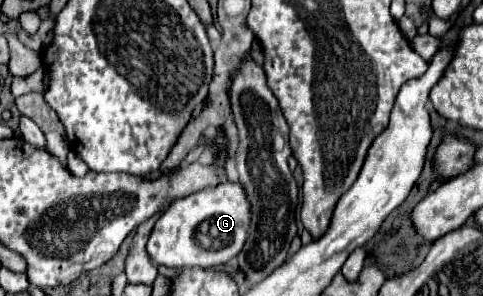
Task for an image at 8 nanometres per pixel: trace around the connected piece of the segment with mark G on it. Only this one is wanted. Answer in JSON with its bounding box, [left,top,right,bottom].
[147,183,249,269]

